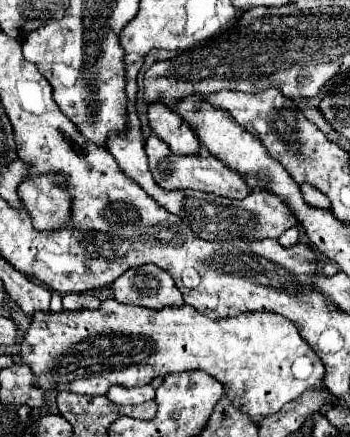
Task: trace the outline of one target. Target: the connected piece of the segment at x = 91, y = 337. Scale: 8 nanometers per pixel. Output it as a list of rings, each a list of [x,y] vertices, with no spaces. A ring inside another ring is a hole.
[[[107,299],[95,311],[35,313],[31,327],[21,341],[21,357],[23,363],[29,365],[37,375],[35,385],[39,385],[43,391],[69,389],[73,393],[85,395],[107,395],[107,389],[111,389],[113,385],[139,387],[151,383],[151,379],[155,377],[201,369],[221,381],[227,389],[227,395],[235,403],[239,403],[241,409],[253,419],[279,411],[285,403],[299,399],[303,391],[325,391],[323,363],[315,355],[315,351],[307,347],[307,341],[303,341],[295,323],[267,311],[241,313],[229,319],[211,319],[191,305],[163,307],[161,311],[153,311]]]

